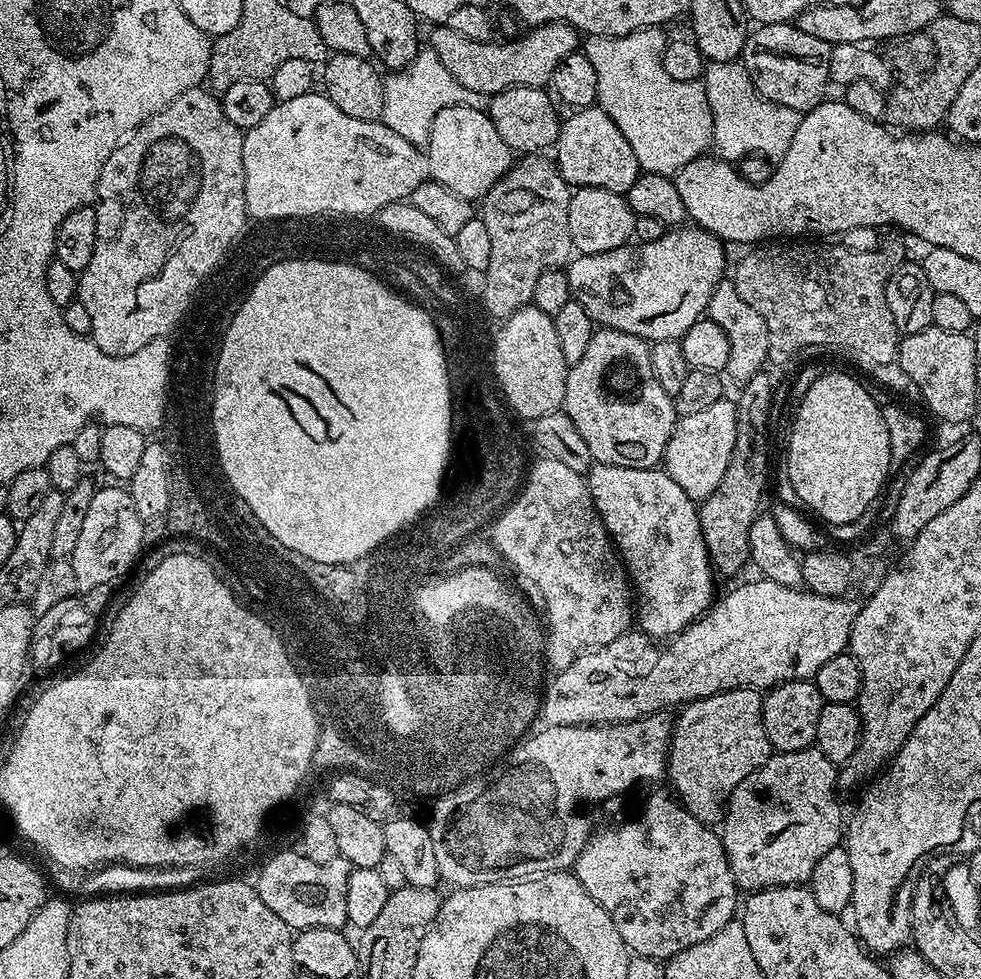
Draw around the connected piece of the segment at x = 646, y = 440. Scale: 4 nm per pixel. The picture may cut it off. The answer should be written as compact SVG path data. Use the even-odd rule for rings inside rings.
M613 328L593 331L586 354L569 367L562 410L570 422L574 422L578 434L582 434L595 463L627 468L657 467L664 459L664 448L670 442L678 419L673 397L668 396L658 378L654 378L649 341Z

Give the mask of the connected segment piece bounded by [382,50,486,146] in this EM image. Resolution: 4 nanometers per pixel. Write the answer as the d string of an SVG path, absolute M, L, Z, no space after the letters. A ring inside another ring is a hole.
M431 50L417 52L408 67L384 76L382 123L394 130L394 134L406 138L406 142L417 146L427 145L438 110L446 110L446 106L484 108L485 104L485 93L466 90L466 86L462 86L462 82L458 82L458 78L454 78L454 74L446 70L446 66L442 66L438 54Z

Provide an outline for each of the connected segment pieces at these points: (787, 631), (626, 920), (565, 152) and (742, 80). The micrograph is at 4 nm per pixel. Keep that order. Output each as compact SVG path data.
M755 578L749 584L740 584L733 592L728 592L724 597L717 599L712 607L695 620L688 628L683 628L674 637L671 637L663 645L664 648L660 653L656 653L657 645L650 642L649 637L645 636L639 630L629 630L623 632L618 638L614 638L614 642L610 642L606 646L595 650L589 650L583 653L577 660L570 662L570 666L559 669L555 673L556 676L552 680L552 685L547 685L546 691L542 696L542 720L548 726L574 726L575 724L624 724L627 720L638 720L641 716L650 716L653 714L663 713L664 708L672 708L675 704L679 706L687 706L694 700L701 700L707 696L713 696L719 692L728 692L732 688L755 688L757 690L767 690L775 688L777 684L784 684L788 680L812 680L816 671L822 666L826 666L826 662L830 662L830 658L834 658L840 652L845 651L849 647L852 638L852 627L854 626L854 618L858 611L857 601L848 600L841 596L823 596L817 592L809 592L803 587L787 588L773 580L763 578Z
M656 792L645 802L637 820L601 832L599 829L580 851L574 874L586 894L610 914L629 953L667 962L682 950L718 934L737 915L738 889L724 853L724 842L712 832L715 831L709 825L687 812L675 795Z
M599 106L573 111L572 117L563 121L560 136L554 145L554 163L562 178L576 188L601 188L626 194L642 174L640 163L630 150L630 142L622 138L622 130Z
M735 60L709 63L704 69L702 83L710 102L712 144L719 159L737 162L743 156L757 152L760 156L769 156L772 162L778 162L786 150L790 150L790 142L794 142L794 133L800 125L801 113L766 100L752 85L743 63Z

